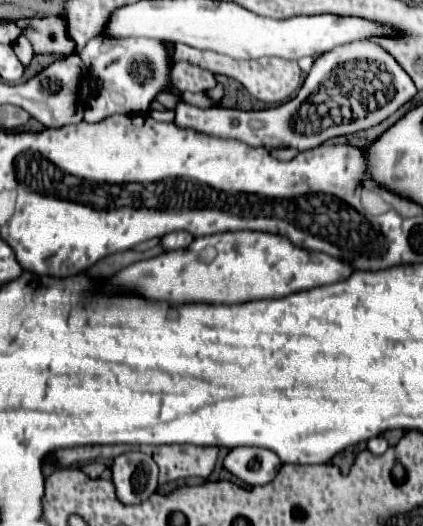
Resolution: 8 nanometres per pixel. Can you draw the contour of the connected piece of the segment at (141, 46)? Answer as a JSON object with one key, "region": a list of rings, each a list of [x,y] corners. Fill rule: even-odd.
{"region":[[[92,38],[80,52],[82,62],[90,70],[92,78],[96,78],[96,92],[92,94],[84,120],[100,122],[108,118],[108,114],[145,114],[156,96],[162,92],[174,92],[170,70],[172,70],[172,54],[166,42],[150,40],[150,38]]]}

